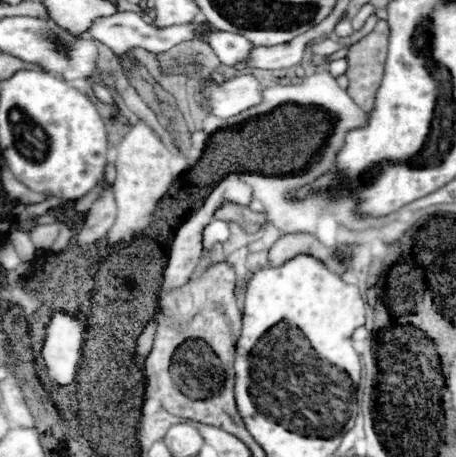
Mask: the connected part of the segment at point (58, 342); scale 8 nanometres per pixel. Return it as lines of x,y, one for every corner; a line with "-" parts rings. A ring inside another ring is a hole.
55,313
47,325
47,339
43,345
43,359
47,363
49,375
55,383
59,385
69,385
75,379
77,373
77,363
81,359
81,345
83,345
83,331
85,331
85,323
83,323
83,315
65,315
65,313

